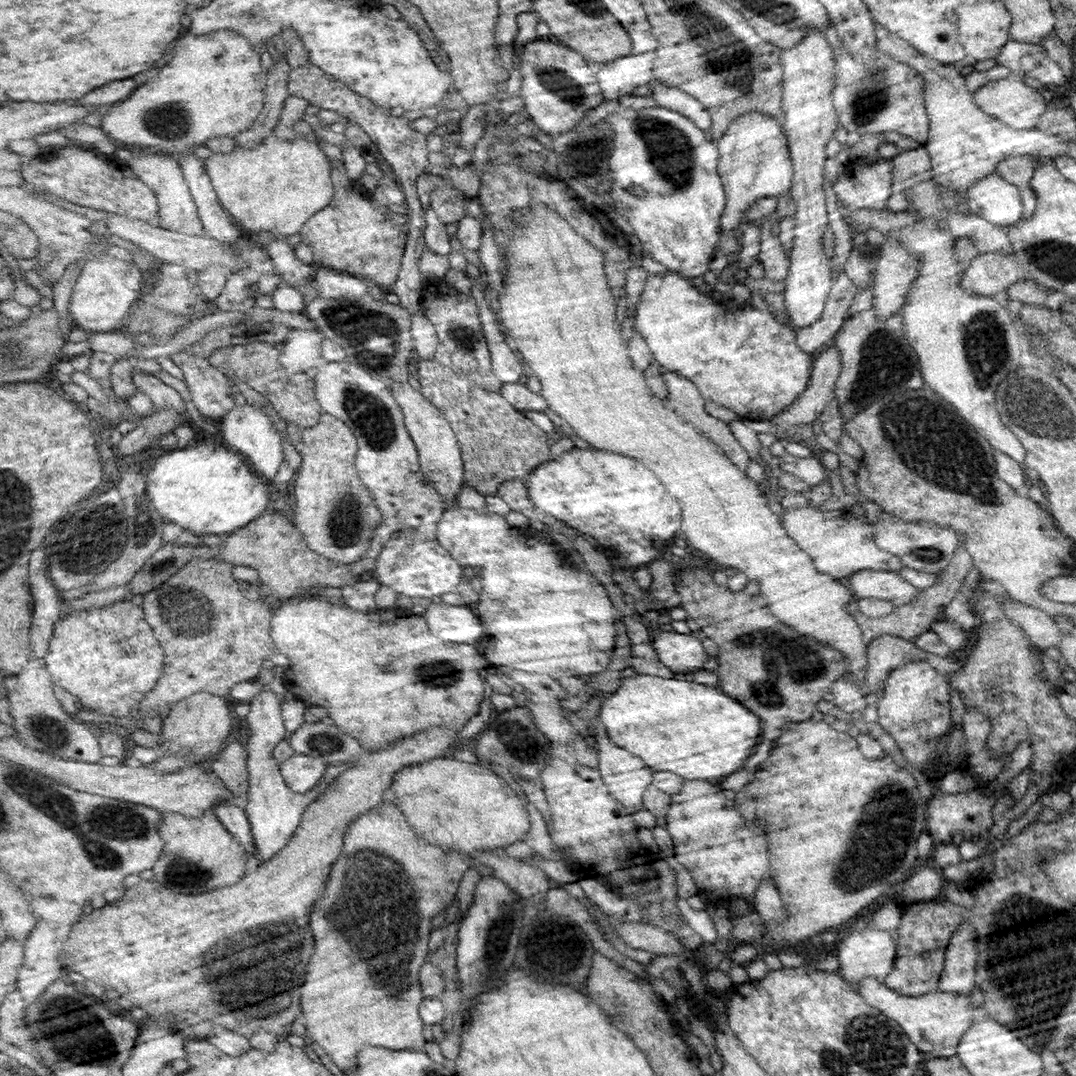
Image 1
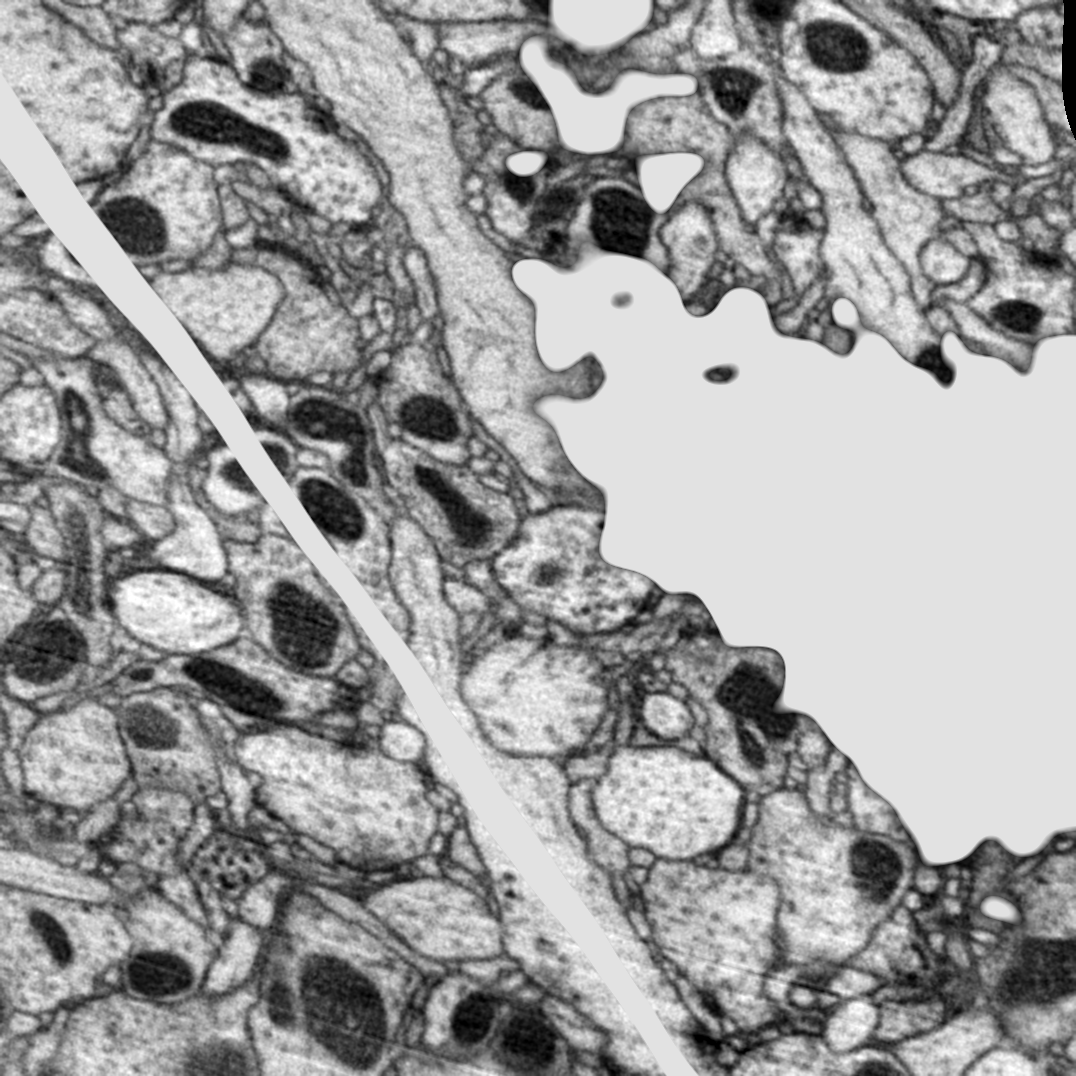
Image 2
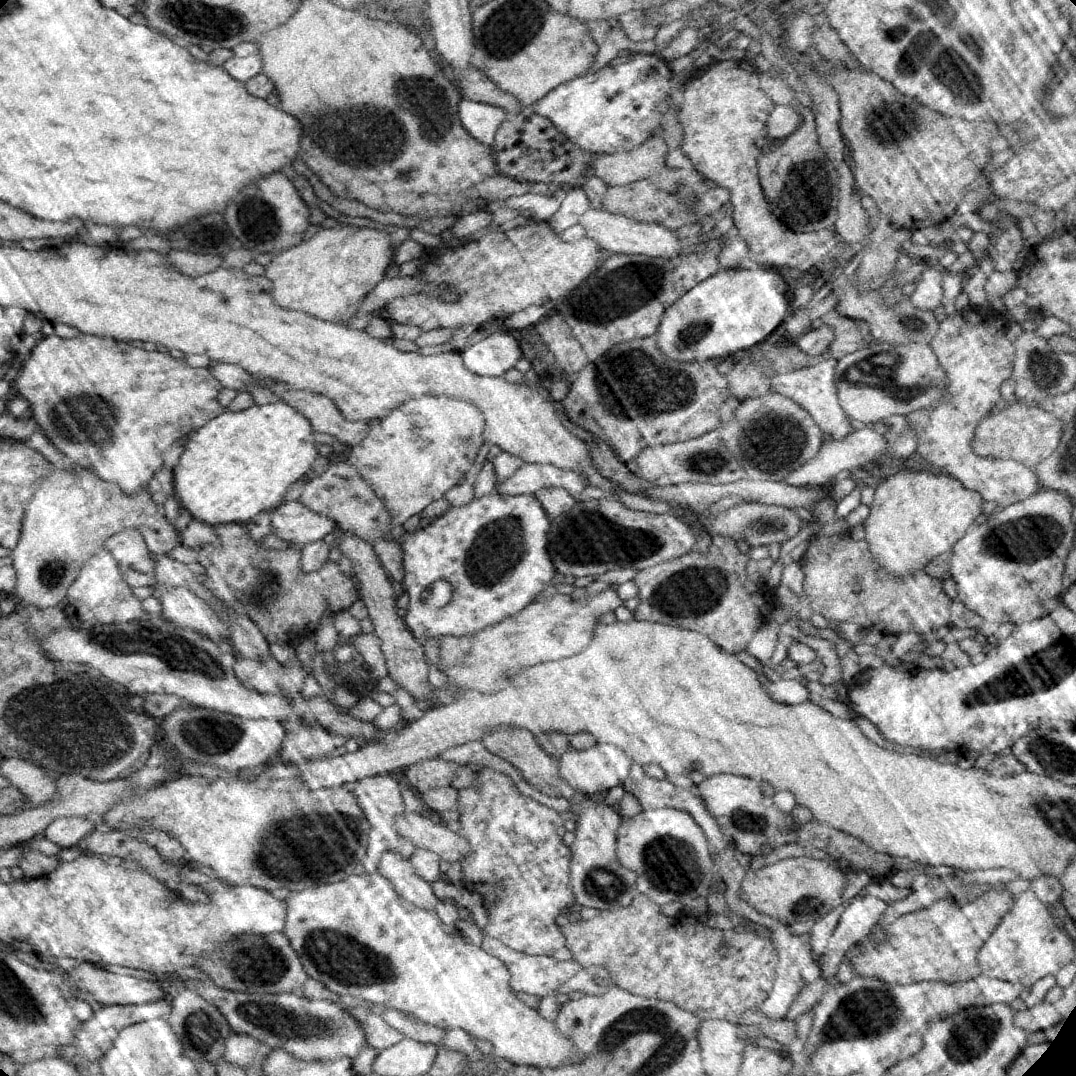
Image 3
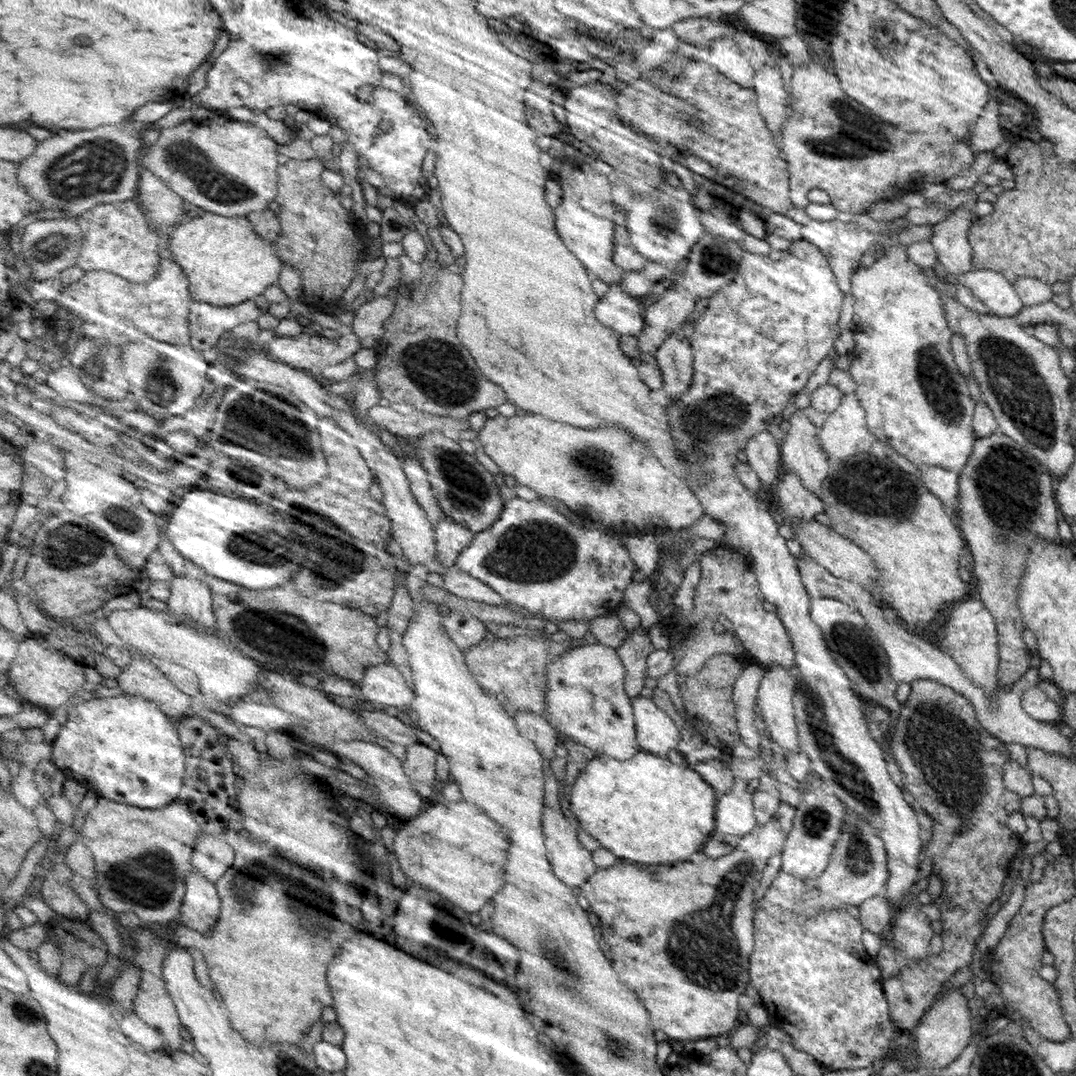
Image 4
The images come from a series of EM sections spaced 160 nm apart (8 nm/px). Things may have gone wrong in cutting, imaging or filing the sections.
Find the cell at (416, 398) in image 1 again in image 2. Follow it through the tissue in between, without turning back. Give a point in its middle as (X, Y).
(551, 930)

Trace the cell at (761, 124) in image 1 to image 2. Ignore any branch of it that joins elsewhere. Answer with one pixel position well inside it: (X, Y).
(690, 237)

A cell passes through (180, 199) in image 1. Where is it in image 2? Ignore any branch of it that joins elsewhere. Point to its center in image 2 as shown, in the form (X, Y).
(128, 367)

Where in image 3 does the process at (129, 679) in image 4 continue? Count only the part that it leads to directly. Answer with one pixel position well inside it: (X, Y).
(616, 170)

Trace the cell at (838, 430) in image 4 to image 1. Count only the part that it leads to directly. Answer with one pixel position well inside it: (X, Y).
(895, 273)

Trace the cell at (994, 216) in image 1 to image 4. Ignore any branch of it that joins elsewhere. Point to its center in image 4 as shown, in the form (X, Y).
(997, 293)

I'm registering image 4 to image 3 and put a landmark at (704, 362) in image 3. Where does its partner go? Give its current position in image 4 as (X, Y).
(261, 519)

